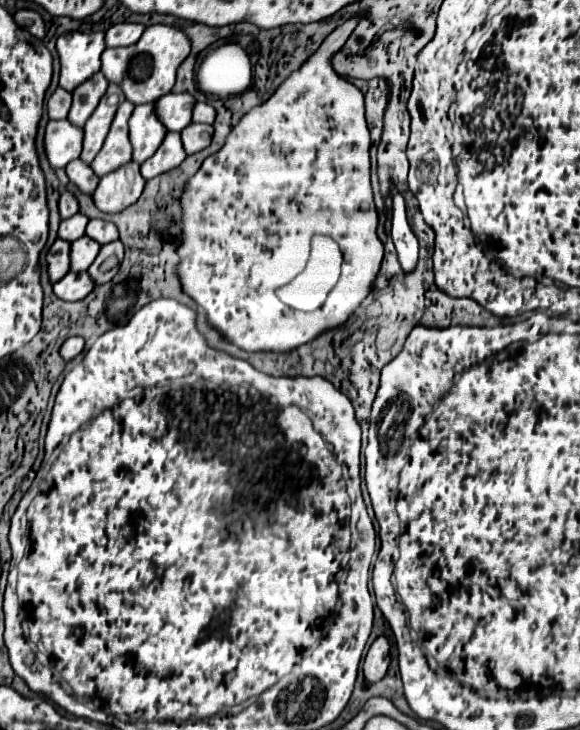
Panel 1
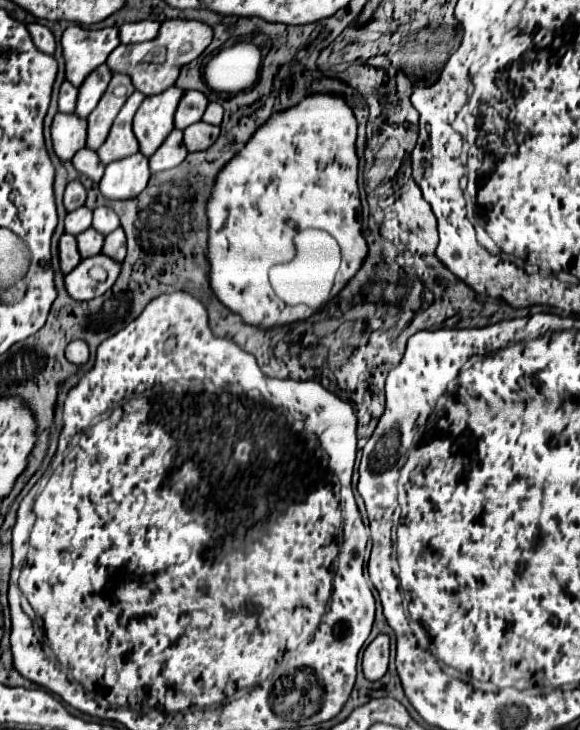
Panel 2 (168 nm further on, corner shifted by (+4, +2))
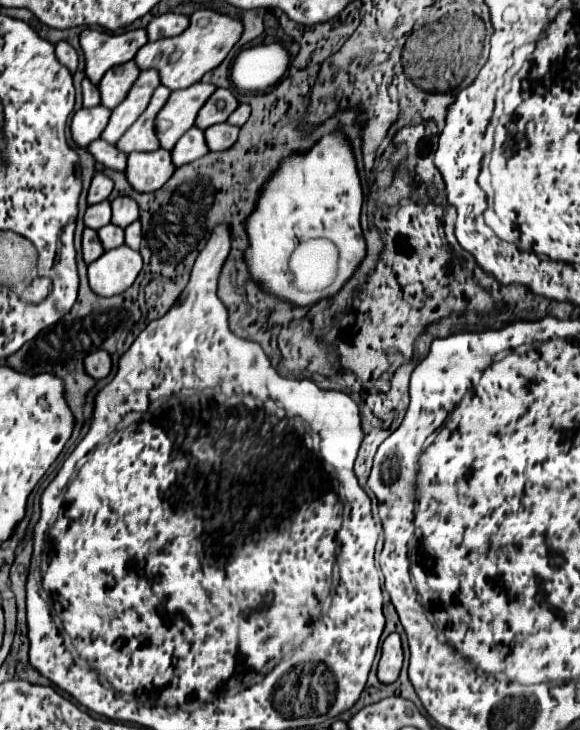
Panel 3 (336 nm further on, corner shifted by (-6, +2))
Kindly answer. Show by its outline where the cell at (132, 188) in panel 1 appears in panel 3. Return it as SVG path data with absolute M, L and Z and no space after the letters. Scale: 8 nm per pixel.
M168 150L128 154L126 180L136 192L156 192L172 176L174 166Z

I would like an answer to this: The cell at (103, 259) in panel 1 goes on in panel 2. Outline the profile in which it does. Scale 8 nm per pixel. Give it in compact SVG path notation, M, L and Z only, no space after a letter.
M116 228L112 234L106 236L106 244L102 248L102 252L106 252L106 256L114 256L114 260L122 262L126 256L126 236L122 228Z

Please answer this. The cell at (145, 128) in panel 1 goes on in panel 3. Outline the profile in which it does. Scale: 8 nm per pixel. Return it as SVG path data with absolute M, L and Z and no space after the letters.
M196 82L186 90L174 90L170 94L164 108L156 116L156 136L160 140L160 148L174 148L178 138L192 128L198 110L214 90L216 88L212 84Z

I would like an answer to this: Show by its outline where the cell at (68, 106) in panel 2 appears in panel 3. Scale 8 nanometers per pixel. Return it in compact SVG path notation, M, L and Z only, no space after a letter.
M88 78L82 80L82 104L84 104L84 108L92 108L92 106L98 106L100 104L98 86L90 84Z

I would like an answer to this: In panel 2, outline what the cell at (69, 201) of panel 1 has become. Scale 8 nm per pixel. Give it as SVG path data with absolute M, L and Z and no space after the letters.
M72 180L68 186L66 186L66 192L64 192L64 206L66 210L76 210L80 206L84 206L86 202L86 188L80 180Z

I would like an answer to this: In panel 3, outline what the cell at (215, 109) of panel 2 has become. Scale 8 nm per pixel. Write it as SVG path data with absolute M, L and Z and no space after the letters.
M238 104L236 112L232 112L232 116L228 116L226 122L232 124L232 126L242 126L248 120L248 116L250 116L250 106L248 104Z

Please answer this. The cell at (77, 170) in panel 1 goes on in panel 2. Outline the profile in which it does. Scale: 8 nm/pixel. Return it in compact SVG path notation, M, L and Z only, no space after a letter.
M82 148L74 158L72 158L72 164L78 172L86 174L92 182L98 182L102 176L104 176L104 164L100 162L98 154L90 148Z

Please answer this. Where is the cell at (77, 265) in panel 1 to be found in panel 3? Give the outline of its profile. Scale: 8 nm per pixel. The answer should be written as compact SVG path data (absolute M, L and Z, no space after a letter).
M106 224L104 228L98 230L98 238L100 238L104 250L112 250L112 248L118 248L124 244L124 230L120 226Z

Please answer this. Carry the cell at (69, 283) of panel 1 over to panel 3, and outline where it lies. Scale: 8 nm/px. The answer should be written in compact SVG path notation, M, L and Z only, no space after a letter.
M118 246L114 250L106 250L98 260L88 266L88 282L92 292L108 298L122 294L126 288L130 288L140 270L140 252L128 246Z

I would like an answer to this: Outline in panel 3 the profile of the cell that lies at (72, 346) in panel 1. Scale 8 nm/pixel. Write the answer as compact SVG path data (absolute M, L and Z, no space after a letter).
M96 350L84 358L86 372L96 380L106 378L110 372L110 366L112 366L112 360L110 360L110 354L106 350Z

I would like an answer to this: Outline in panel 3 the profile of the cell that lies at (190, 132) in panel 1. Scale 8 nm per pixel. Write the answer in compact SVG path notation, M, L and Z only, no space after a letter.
M226 122L222 124L214 124L212 128L206 128L204 130L204 136L206 136L206 144L210 150L226 150L230 148L236 138L238 138L238 126L230 126Z

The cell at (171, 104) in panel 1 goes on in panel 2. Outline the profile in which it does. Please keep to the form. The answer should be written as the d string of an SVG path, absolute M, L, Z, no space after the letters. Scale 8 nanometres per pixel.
M188 90L182 96L178 110L176 110L176 128L186 130L190 124L200 122L202 114L206 112L206 106L208 106L208 98L202 92Z

